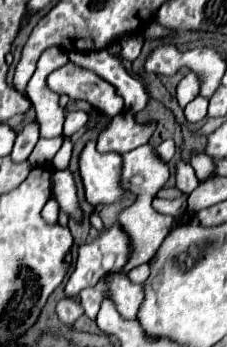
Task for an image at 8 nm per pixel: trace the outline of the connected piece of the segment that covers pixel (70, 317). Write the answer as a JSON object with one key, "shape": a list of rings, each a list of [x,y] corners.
{"shape":[[[70,297],[60,299],[58,305],[56,305],[56,315],[58,315],[58,319],[60,319],[64,325],[72,325],[82,313],[84,313],[84,309],[82,309],[74,299],[70,299]]]}

